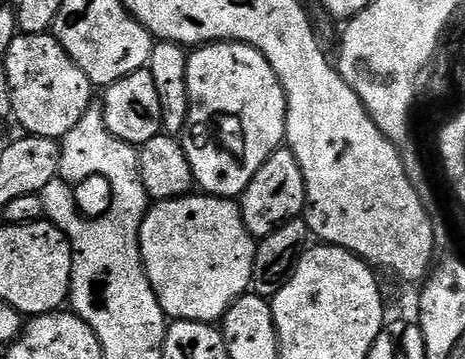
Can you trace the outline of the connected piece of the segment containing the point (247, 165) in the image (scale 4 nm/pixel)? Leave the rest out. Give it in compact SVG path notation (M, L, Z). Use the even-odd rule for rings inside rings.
M240 41L198 46L187 59L187 103L181 140L196 186L212 197L242 198L261 163L280 149L287 135L287 96L269 59Z

